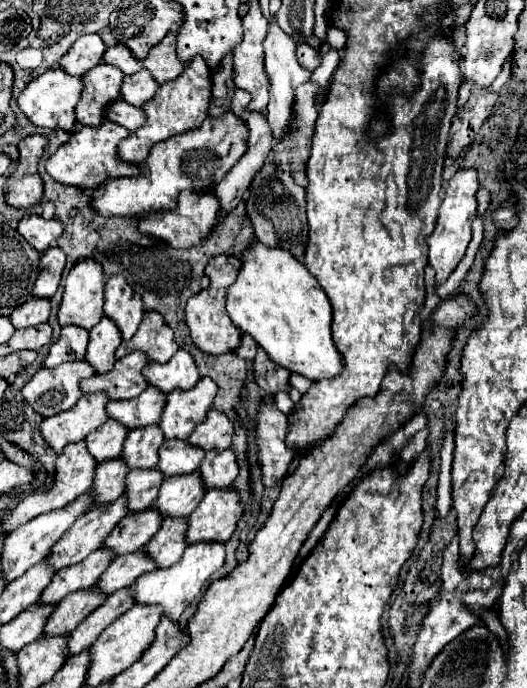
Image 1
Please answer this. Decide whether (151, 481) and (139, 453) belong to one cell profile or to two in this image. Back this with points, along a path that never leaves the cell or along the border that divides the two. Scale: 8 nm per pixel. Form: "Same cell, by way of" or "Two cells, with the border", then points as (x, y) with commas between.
Two cells, with the border (130, 469), (147, 469), (157, 467)

